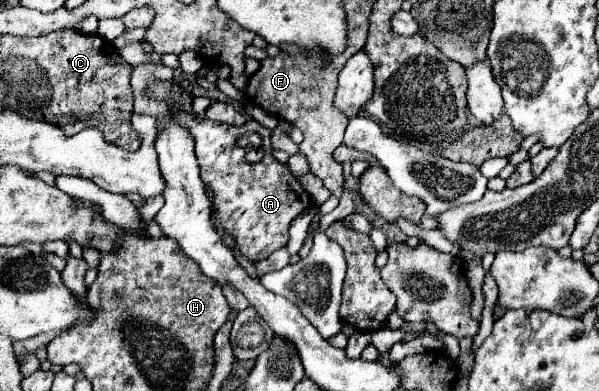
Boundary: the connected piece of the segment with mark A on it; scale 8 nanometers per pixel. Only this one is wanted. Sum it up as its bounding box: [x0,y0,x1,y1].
[178,113,312,259]

